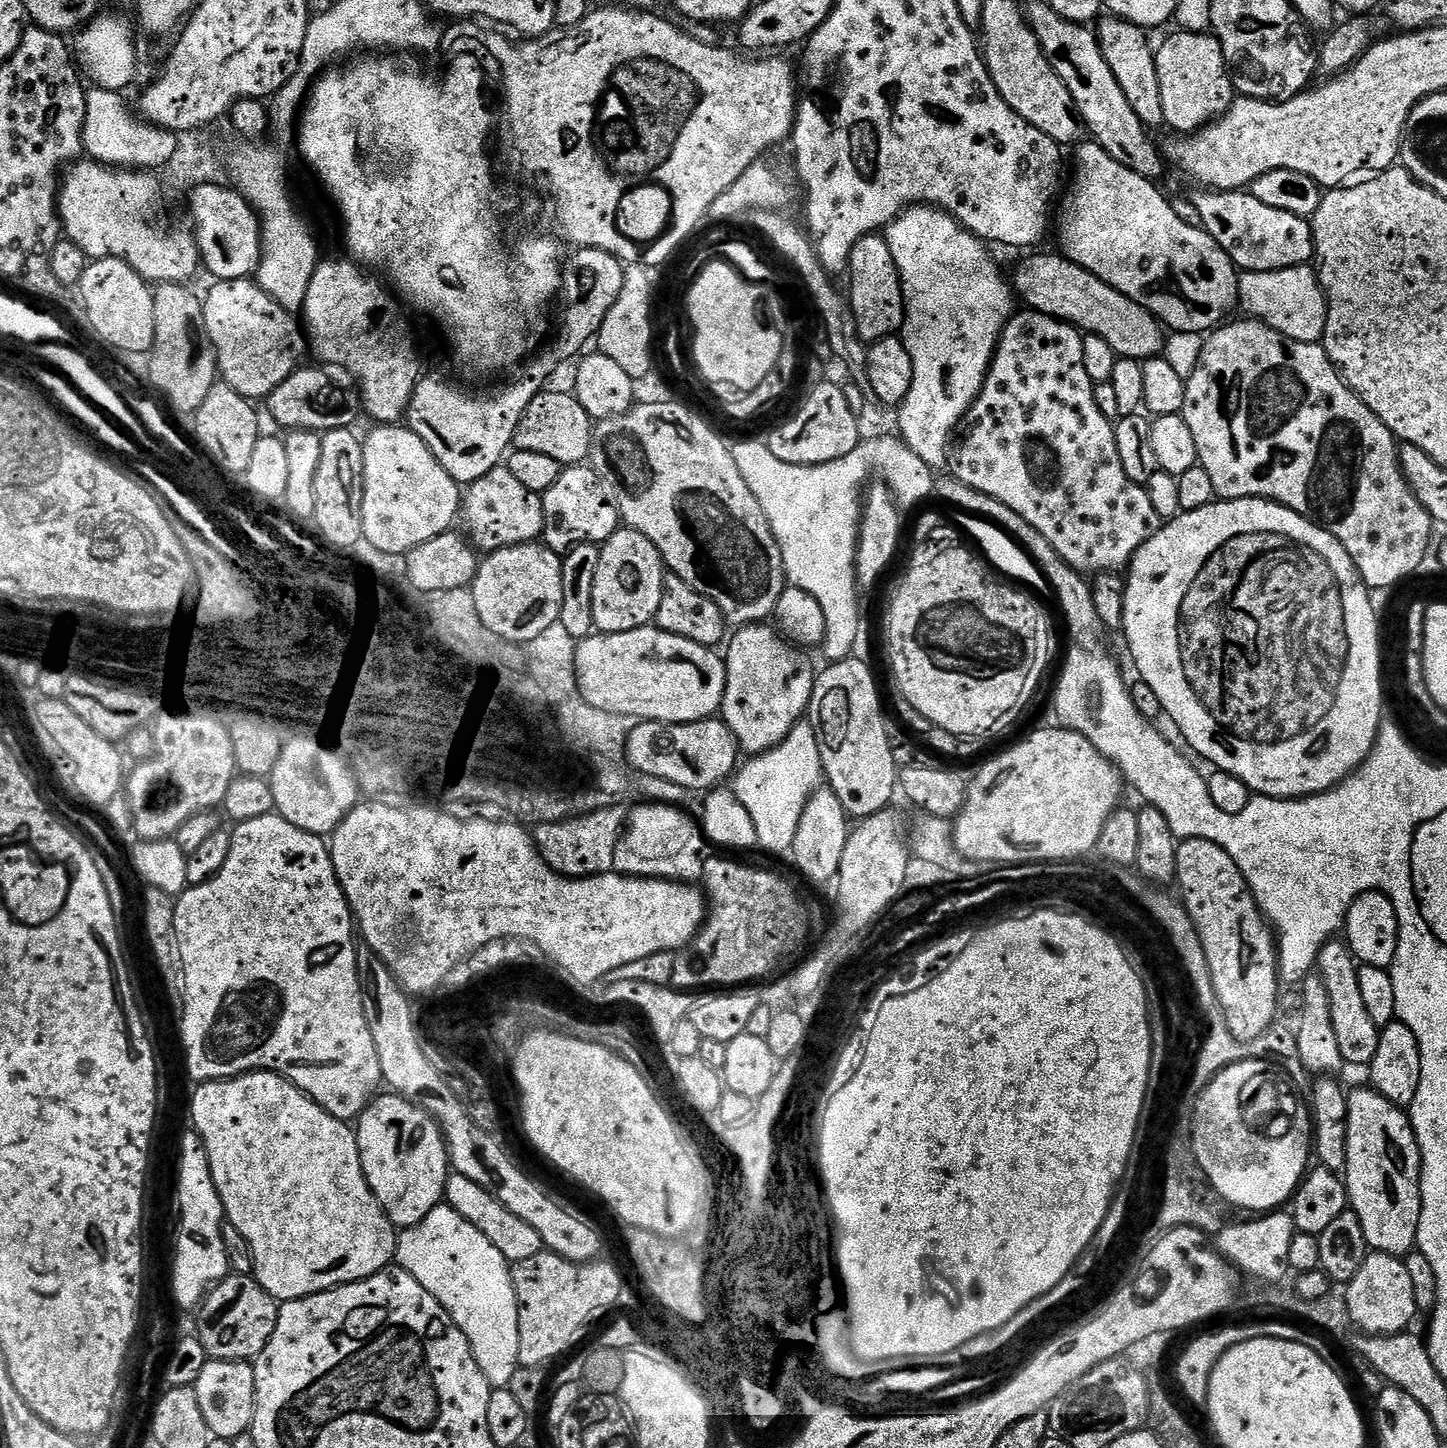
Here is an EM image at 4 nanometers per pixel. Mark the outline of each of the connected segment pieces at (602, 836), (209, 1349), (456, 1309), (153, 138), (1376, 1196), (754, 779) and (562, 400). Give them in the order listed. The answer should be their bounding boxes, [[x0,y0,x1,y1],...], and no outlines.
[[534,807,629,878],[194,1274,280,1361],[394,1202,520,1389],[83,87,179,170],[1342,1087,1422,1257],[730,722,822,853],[512,390,594,466]]

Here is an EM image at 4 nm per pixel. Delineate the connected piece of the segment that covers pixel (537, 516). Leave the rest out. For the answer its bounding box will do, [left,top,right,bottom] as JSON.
[458,466,544,554]

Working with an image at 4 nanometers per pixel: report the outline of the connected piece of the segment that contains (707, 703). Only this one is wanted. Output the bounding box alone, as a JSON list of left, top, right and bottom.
[574,626,726,724]

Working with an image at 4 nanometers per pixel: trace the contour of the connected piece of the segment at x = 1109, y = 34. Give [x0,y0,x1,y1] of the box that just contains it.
[1094,14,1165,129]

